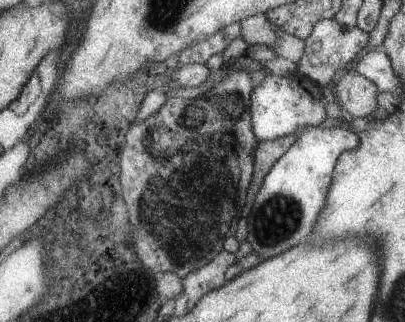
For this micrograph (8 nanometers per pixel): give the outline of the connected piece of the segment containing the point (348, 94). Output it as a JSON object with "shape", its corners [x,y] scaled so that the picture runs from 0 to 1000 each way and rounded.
{"shape":[[[849,220],[827,261],[827,292],[847,357],[859,370],[904,363],[928,335],[933,289],[923,258],[879,220]]]}

